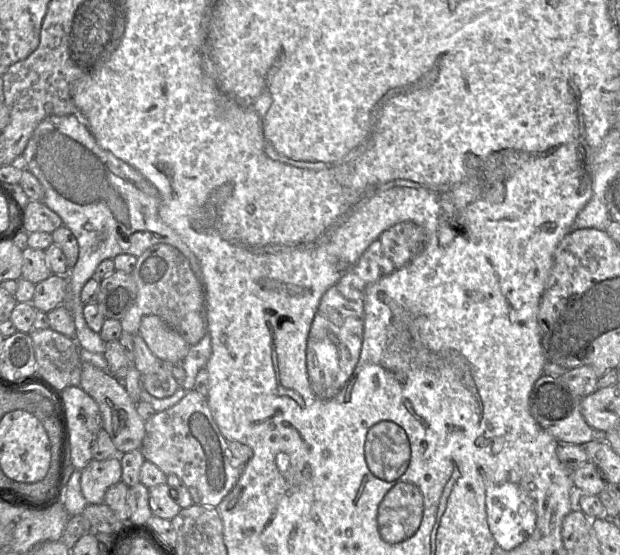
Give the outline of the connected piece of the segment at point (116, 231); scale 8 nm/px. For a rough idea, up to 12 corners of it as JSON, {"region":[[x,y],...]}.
{"region":[[75,114],[49,116],[20,163],[78,241],[64,306],[82,362],[110,373],[81,291],[105,259],[165,243],[157,188]]}

